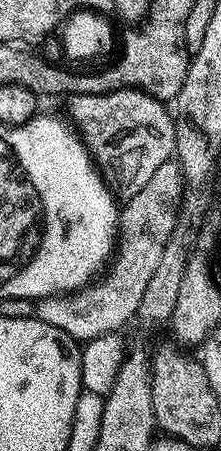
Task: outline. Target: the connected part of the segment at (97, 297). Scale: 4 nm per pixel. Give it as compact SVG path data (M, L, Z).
M170 159L161 164L143 191L124 202L119 250L106 281L102 285L90 284L70 295L40 298L35 305L37 320L59 327L59 331L71 335L78 343L124 330L124 325L136 318L143 291L147 291L147 283L151 283L151 275L155 275L155 267L159 267L159 259L163 259L163 251L181 220L185 188L185 175L178 161Z

